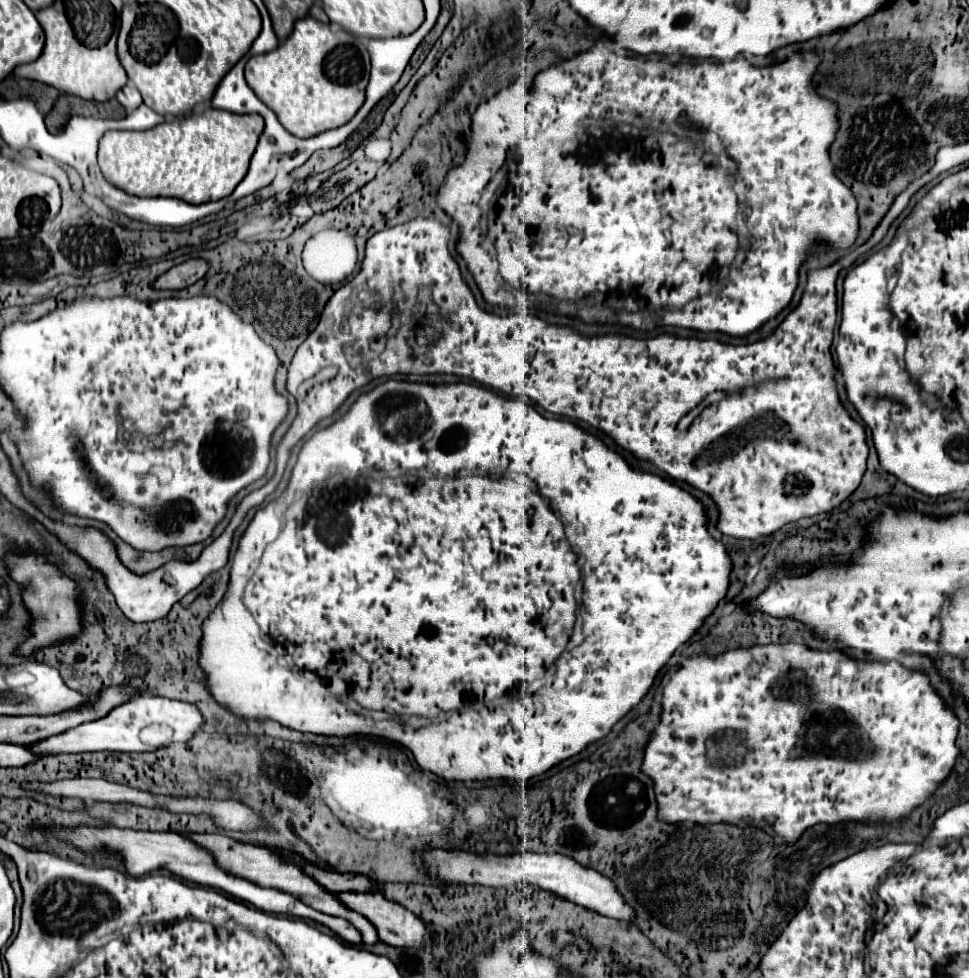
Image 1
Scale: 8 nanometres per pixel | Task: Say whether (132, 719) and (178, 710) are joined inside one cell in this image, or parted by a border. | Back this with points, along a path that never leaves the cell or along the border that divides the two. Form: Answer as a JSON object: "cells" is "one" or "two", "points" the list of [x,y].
{"cells":"one","points":[[145,718]]}

